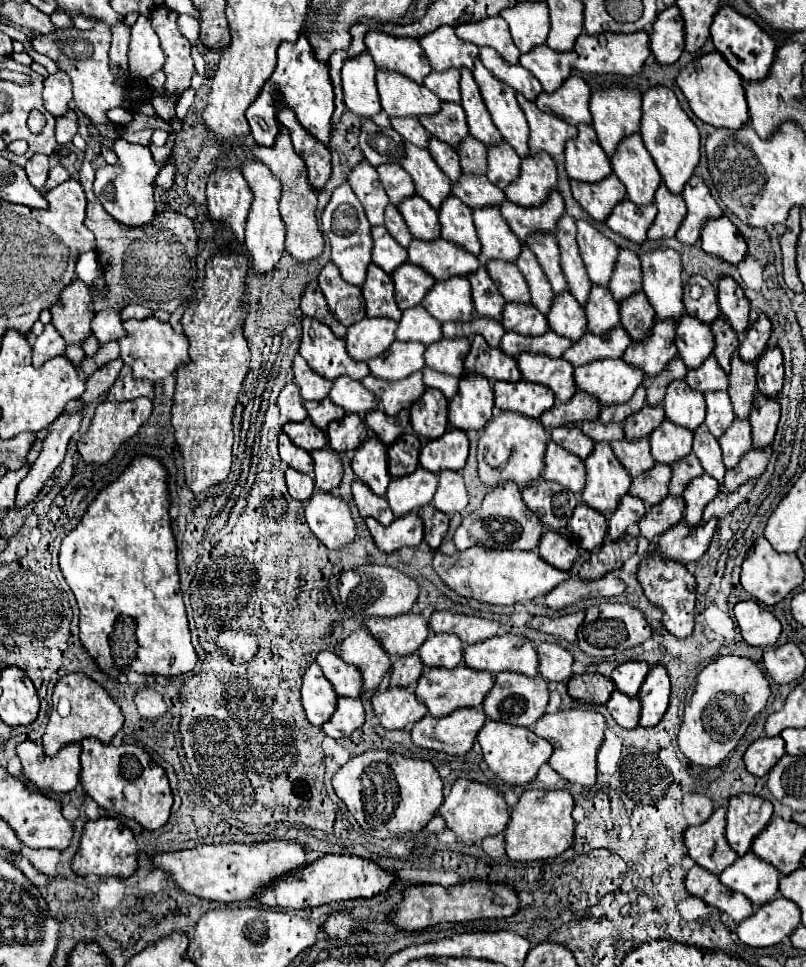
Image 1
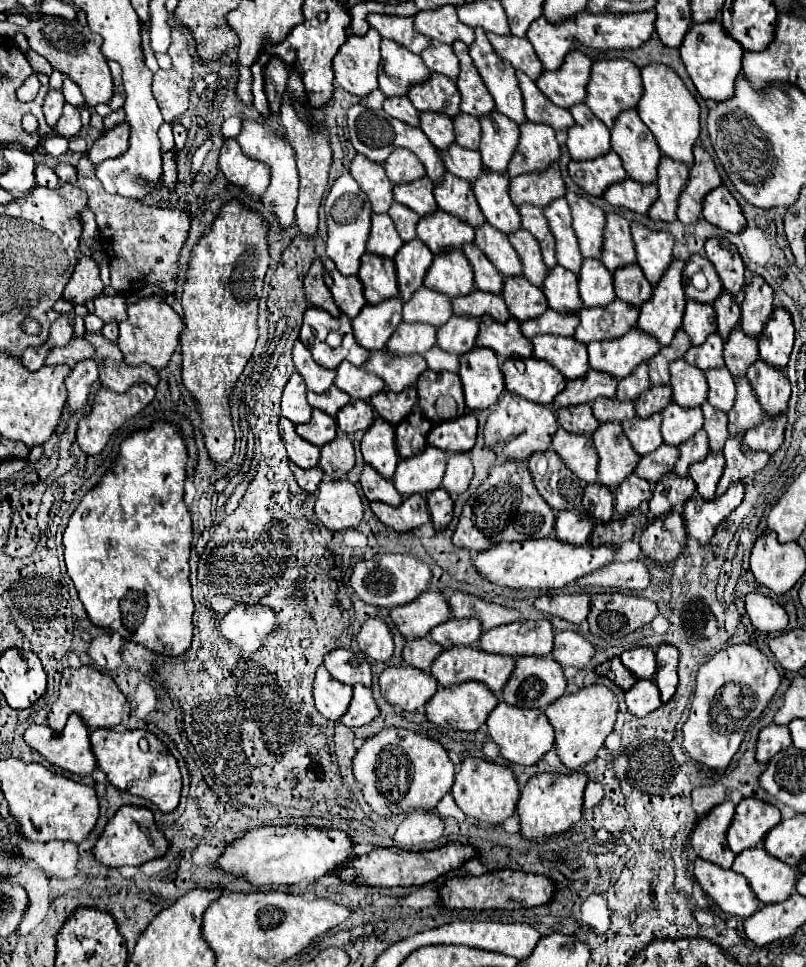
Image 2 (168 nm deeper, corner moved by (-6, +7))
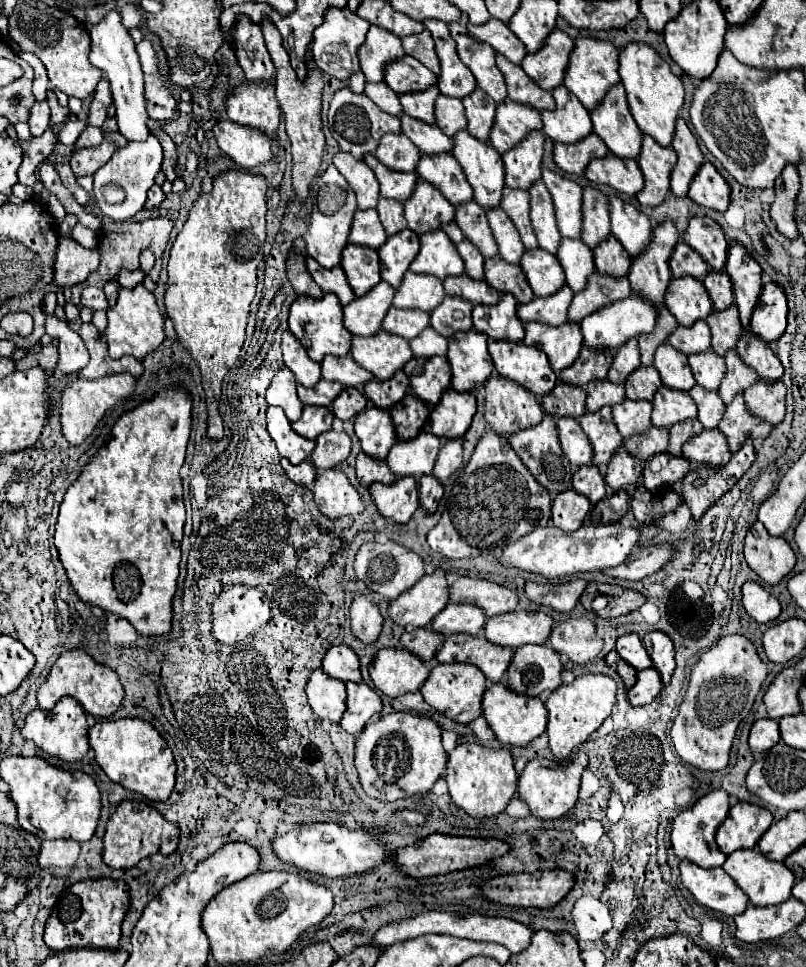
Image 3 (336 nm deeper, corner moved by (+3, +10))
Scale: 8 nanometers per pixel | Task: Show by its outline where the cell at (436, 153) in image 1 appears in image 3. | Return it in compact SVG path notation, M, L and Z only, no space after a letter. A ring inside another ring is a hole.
M434 87L430 91L422 91L418 95L412 95L412 93L400 95L400 103L404 107L404 115L408 115L412 119L418 119L422 123L434 125L436 123L436 117L434 117L434 101L436 101L438 95L440 95L438 87Z

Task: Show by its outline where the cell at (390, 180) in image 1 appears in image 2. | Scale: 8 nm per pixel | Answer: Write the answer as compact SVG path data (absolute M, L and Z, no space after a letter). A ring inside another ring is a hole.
M395 148L391 156L383 162L383 168L393 184L413 182L427 174L421 160L407 148Z

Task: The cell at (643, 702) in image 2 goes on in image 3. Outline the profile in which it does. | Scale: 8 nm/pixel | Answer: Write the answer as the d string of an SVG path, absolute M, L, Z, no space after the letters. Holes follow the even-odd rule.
M654 667L638 671L634 687L628 689L628 703L634 707L648 705L654 701L654 697L660 693L660 689L662 689L662 681Z

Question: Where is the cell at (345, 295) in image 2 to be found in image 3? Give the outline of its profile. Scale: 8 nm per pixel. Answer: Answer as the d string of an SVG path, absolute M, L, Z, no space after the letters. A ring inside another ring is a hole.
M312 257L306 259L308 271L312 275L312 279L318 283L320 289L324 289L324 293L334 293L340 299L340 305L348 305L350 301L354 301L354 291L348 285L348 279L344 275L342 267L334 267L334 269L324 269L322 265L318 265Z

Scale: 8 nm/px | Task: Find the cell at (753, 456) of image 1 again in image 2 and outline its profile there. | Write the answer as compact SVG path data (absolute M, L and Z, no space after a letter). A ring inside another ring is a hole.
M765 414L763 420L759 422L759 426L745 432L743 448L747 448L747 450L765 450L769 454L777 452L779 446L783 444L785 424L787 424L787 414L777 414L777 416Z

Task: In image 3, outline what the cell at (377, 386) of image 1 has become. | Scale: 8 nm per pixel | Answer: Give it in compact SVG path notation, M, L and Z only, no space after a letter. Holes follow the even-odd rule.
M382 329L374 337L354 337L350 353L358 365L368 369L380 381L390 379L410 361L410 357L414 357L408 341L390 337L390 333Z

